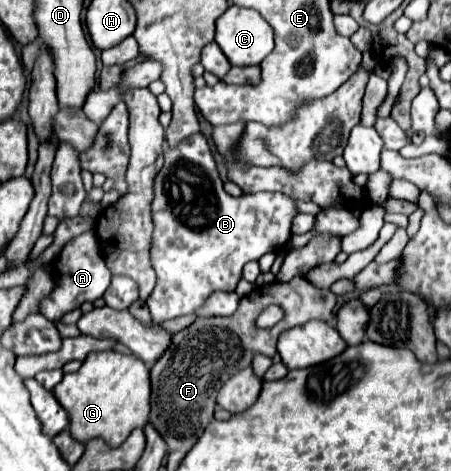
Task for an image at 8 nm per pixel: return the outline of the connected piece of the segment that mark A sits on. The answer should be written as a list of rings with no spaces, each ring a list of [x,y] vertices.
[[[83,232],[81,236],[77,236],[69,244],[65,244],[65,248],[59,254],[55,270],[57,270],[55,288],[53,288],[51,296],[41,302],[41,314],[53,322],[59,320],[65,312],[79,308],[83,302],[87,302],[87,300],[93,302],[93,300],[101,298],[111,282],[111,272],[107,270],[107,266],[103,262],[99,242],[93,232]]]

